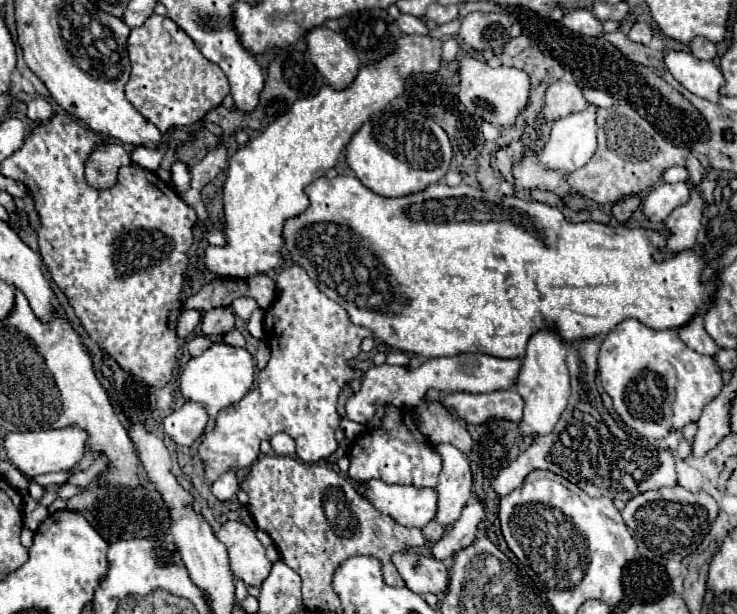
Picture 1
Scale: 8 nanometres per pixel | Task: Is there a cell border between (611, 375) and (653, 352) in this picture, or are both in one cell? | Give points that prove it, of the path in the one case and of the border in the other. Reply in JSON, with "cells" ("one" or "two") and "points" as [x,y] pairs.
{"cells":"one","points":[[623,373]]}

